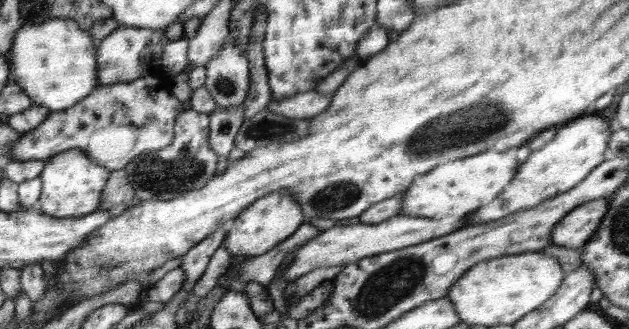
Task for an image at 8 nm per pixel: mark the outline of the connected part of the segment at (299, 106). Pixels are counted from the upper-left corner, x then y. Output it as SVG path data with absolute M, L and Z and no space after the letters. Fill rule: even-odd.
M314 89L302 94L295 94L285 101L271 100L266 109L272 114L287 118L308 120L323 111L327 111L332 94L316 92Z

